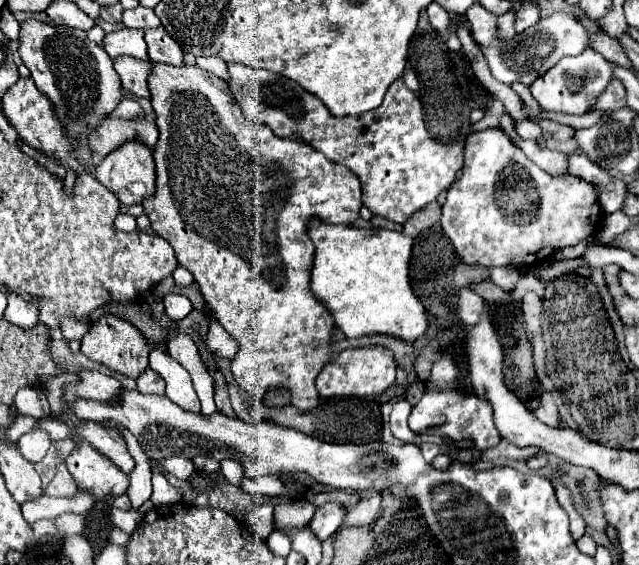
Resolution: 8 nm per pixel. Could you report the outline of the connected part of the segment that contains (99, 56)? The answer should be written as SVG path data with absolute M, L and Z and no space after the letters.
M29 20L21 24L19 42L21 60L29 68L37 90L51 100L57 120L61 122L65 134L69 134L69 140L73 140L73 146L77 146L77 150L71 152L75 164L69 166L65 176L65 180L75 180L77 166L83 166L91 172L99 162L99 156L91 150L89 136L91 130L97 128L101 120L107 118L125 98L125 92L121 90L121 80L113 70L113 62L103 46L89 42L83 30Z

